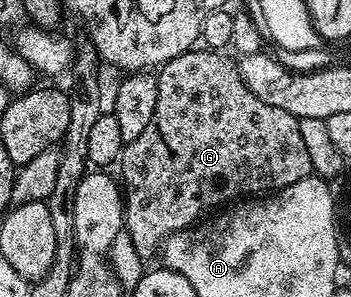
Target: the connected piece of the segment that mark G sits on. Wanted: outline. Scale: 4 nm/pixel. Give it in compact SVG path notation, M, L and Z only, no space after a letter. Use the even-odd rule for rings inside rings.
M195 47L161 66L156 73L156 115L144 135L126 142L123 148L120 181L124 186L124 232L144 259L150 259L153 253L155 256L172 234L201 222L209 209L217 210L233 202L234 196L242 199L247 195L266 195L311 176L299 118L264 103L264 99L256 99L244 79L240 79L237 64L226 56L222 51Z

